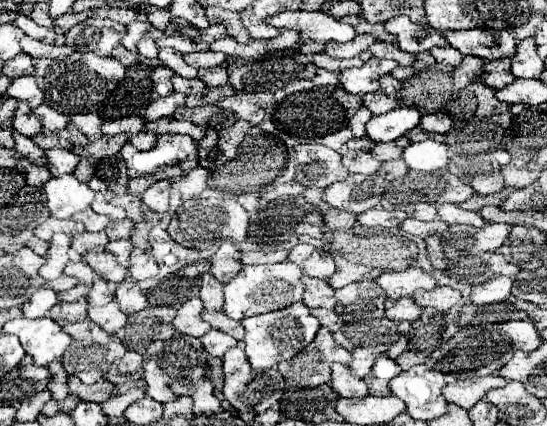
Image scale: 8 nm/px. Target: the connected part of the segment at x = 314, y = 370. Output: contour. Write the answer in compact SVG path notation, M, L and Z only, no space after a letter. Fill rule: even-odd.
M319 328L315 342L311 342L303 354L281 362L277 370L283 374L283 378L287 378L287 382L291 382L291 386L305 388L327 384L331 380L331 366L335 362L349 366L351 360L353 354L335 342L333 332L329 328Z

